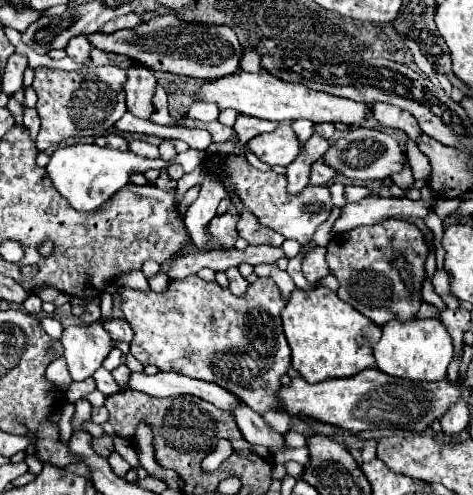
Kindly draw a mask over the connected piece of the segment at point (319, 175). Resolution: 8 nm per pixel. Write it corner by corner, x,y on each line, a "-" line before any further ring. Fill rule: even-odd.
318,159
314,165
312,165
312,175
310,175
310,185
328,185
328,181
334,177
334,169
326,167
322,163
322,159

